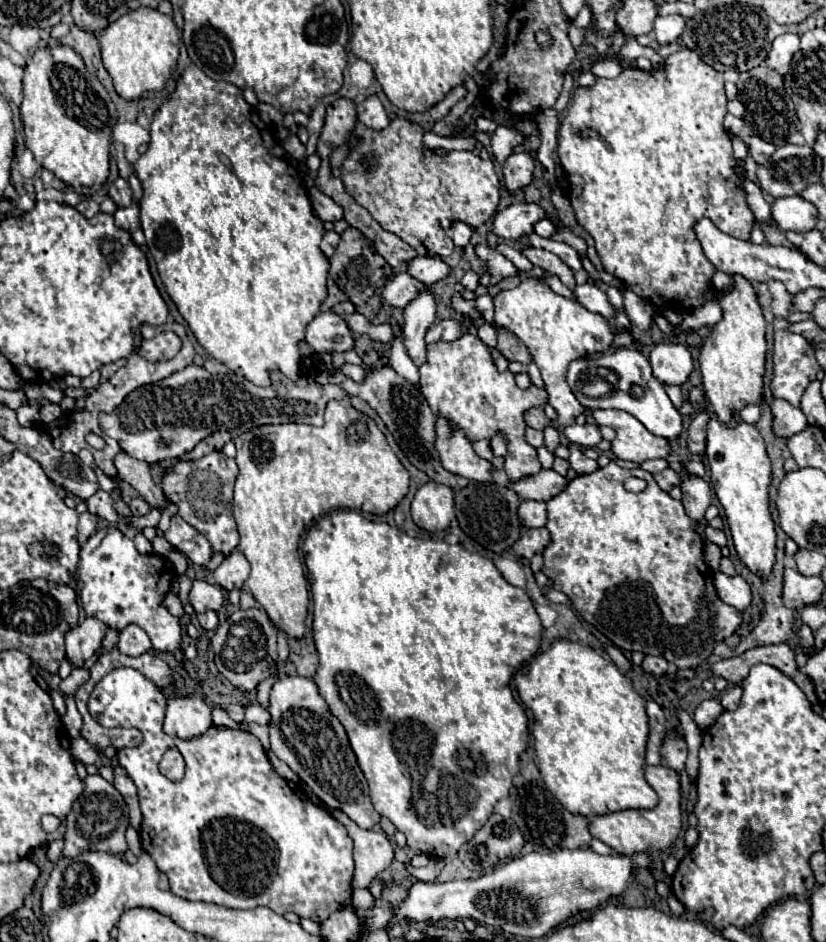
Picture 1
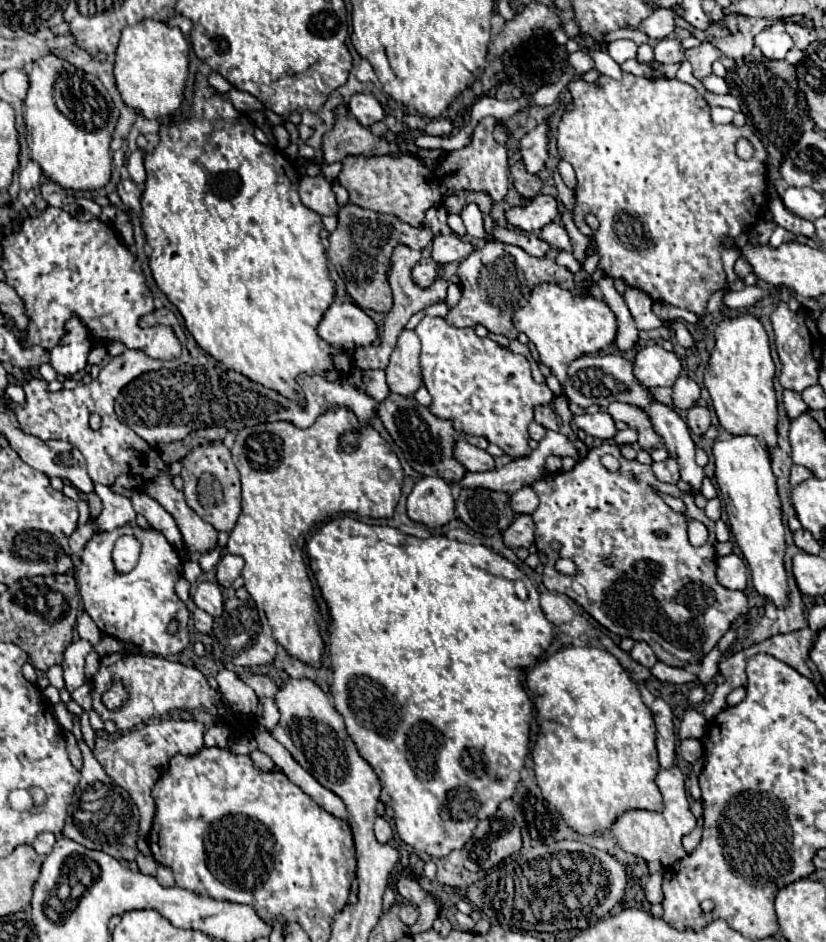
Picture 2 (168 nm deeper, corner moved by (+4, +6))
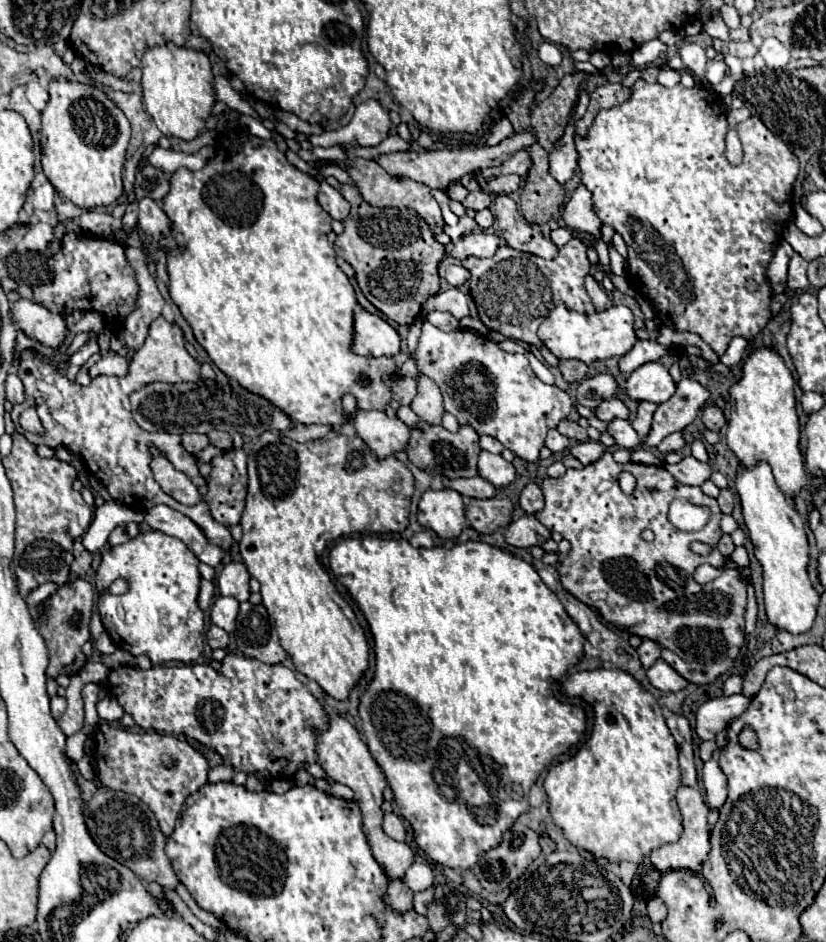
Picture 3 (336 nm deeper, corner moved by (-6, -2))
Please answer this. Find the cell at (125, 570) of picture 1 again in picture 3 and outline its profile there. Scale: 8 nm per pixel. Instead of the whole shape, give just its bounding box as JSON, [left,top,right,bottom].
[94,530,204,664]

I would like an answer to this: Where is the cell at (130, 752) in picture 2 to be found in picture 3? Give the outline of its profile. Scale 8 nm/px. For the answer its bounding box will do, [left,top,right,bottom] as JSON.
[94,722,210,836]

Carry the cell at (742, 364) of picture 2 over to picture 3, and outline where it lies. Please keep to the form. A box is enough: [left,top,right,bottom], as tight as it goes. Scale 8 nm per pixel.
[726,348,806,496]

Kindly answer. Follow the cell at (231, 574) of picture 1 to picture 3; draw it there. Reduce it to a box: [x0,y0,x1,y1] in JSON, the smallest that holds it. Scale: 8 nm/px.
[218,562,250,602]

